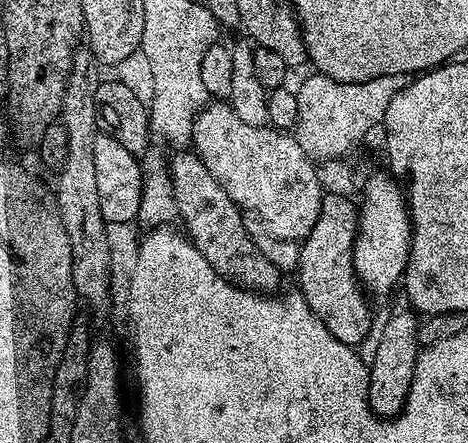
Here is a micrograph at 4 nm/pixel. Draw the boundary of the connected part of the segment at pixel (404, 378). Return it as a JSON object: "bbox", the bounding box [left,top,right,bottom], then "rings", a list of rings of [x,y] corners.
{"bbox":[367,312,419,417],"rings":[[[397,312],[383,326],[373,360],[368,369],[370,376],[367,399],[375,414],[380,417],[395,417],[403,410],[411,382],[415,378],[416,361],[419,359],[419,323],[412,312]]]}

